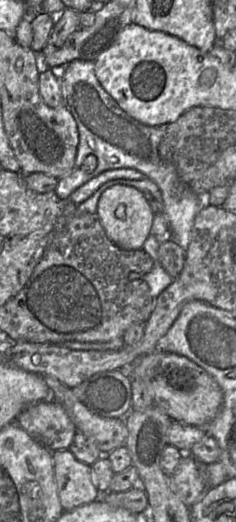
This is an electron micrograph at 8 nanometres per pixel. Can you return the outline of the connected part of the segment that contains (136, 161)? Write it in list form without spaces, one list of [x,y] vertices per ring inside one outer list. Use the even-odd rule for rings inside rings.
[[[74,60],[58,70],[64,97],[64,105],[72,113],[79,131],[79,144],[73,171],[59,180],[56,195],[67,199],[79,187],[107,170],[135,169],[154,181],[163,199],[163,214],[166,216],[171,238],[187,250],[194,218],[200,208],[207,205],[204,196],[199,196],[190,185],[179,177],[175,166],[159,155],[159,145],[168,124],[147,126],[129,116],[102,87],[95,74],[93,61]],[[89,156],[97,159],[94,170],[88,171],[83,163]]]

